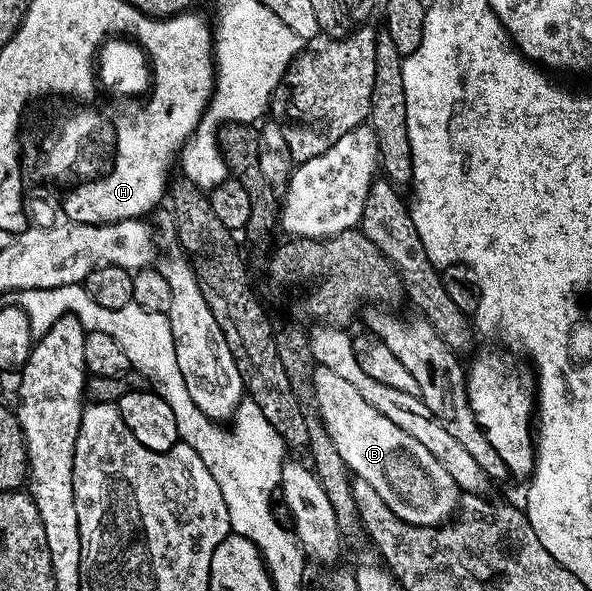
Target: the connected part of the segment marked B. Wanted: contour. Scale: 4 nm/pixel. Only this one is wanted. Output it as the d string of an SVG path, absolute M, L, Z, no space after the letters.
M317 365L313 381L319 415L349 473L356 480L371 483L375 495L383 499L394 515L408 525L440 527L458 512L459 490L455 479L451 479L447 467L443 467L419 439L411 439L403 427L395 427L387 415L379 415L351 383L335 375L335 371Z

